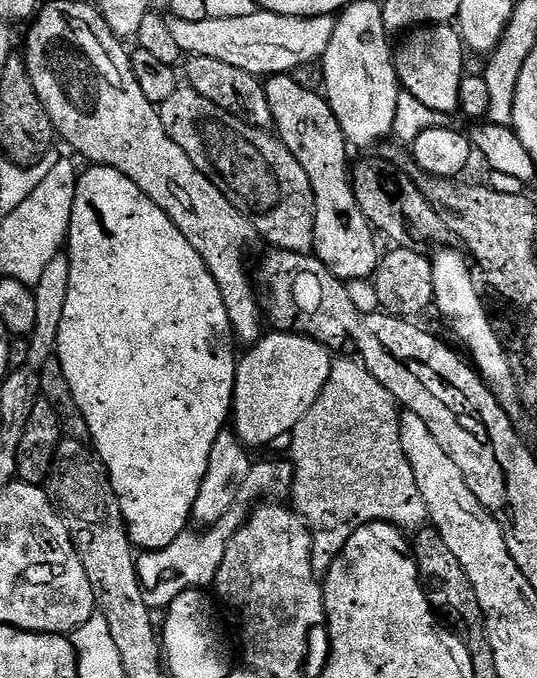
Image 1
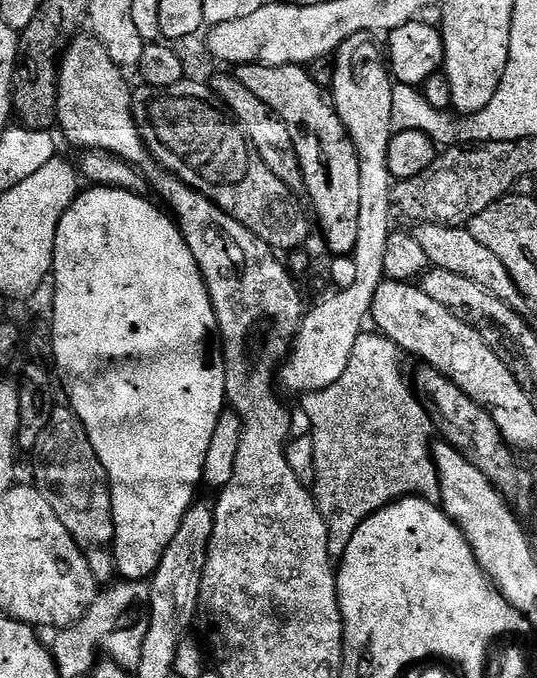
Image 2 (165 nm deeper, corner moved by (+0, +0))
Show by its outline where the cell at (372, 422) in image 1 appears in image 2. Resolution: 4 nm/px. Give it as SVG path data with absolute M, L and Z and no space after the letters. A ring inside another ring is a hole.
M365 330L358 342L354 342L350 363L342 378L338 378L334 386L326 386L326 390L307 393L302 400L302 407L310 417L314 442L316 483L311 485L310 491L326 522L328 549L336 562L346 554L354 530L378 510L408 496L421 496L423 500L433 502L440 498L440 475L432 463L434 420L425 401L414 391L409 377L408 380L404 377L400 359L402 353L396 343L375 330Z

